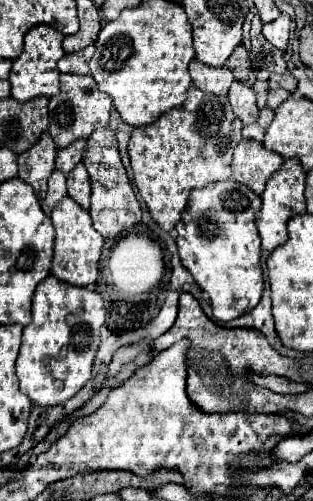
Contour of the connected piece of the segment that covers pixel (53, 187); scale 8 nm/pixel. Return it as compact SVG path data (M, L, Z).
M55 170L55 172L51 174L51 178L49 178L49 190L47 190L47 196L45 196L45 200L41 202L43 212L49 216L51 210L55 208L55 204L57 204L61 198L65 198L65 196L67 196L65 174L61 174L61 172Z

